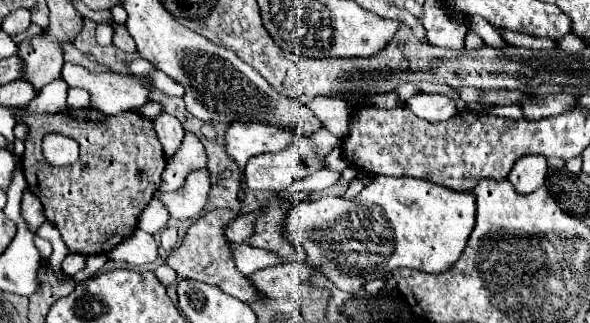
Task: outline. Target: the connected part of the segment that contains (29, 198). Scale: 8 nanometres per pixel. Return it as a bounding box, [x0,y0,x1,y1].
[22,190,46,232]

